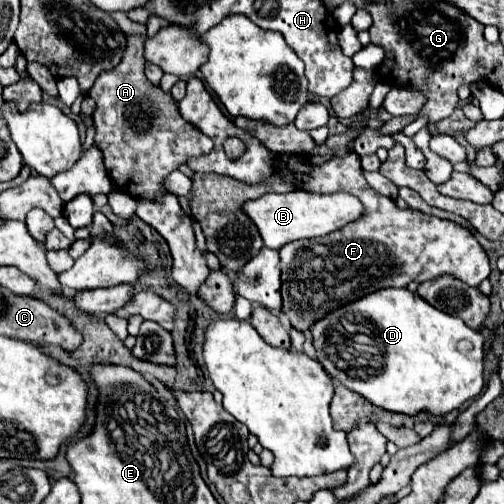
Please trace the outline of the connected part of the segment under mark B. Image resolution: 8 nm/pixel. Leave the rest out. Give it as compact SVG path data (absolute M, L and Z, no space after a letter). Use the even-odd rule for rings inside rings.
M296 189L290 193L264 193L262 197L250 199L242 205L244 215L252 219L264 245L270 249L280 249L282 245L296 239L308 239L308 237L320 237L320 235L332 233L340 229L342 225L360 217L362 209L364 209L362 203L350 193L318 195L318 193L308 193L302 189Z

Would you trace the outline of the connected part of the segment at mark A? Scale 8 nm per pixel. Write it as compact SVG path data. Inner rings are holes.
M126 35L126 41L128 45L120 63L114 69L104 71L88 91L98 105L92 115L96 125L94 143L102 149L108 177L120 191L130 193L136 199L156 199L164 193L160 183L170 171L186 163L188 157L210 153L214 143L180 117L178 105L170 93L164 93L146 79L146 61L142 57L146 35Z

